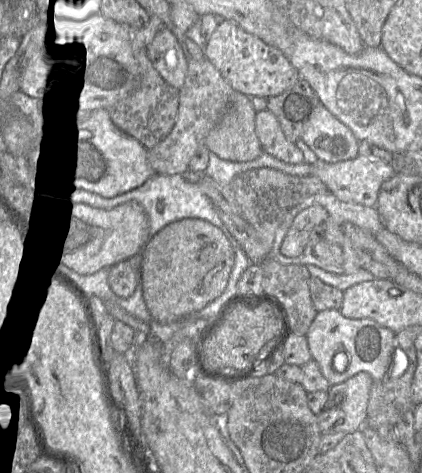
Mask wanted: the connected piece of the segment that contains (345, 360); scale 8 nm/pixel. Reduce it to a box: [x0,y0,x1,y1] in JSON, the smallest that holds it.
[305,310,396,386]

